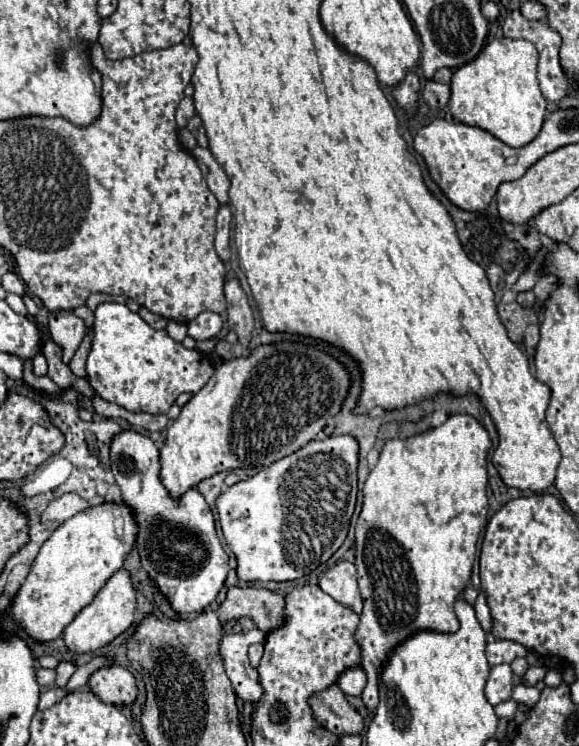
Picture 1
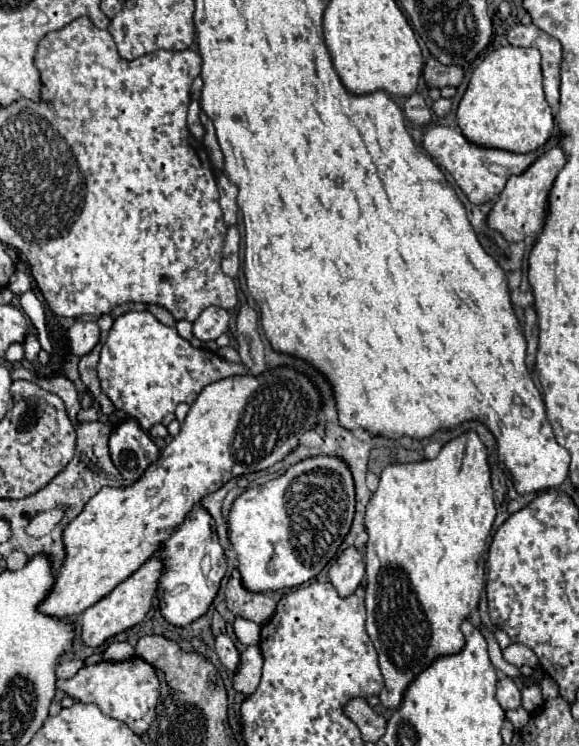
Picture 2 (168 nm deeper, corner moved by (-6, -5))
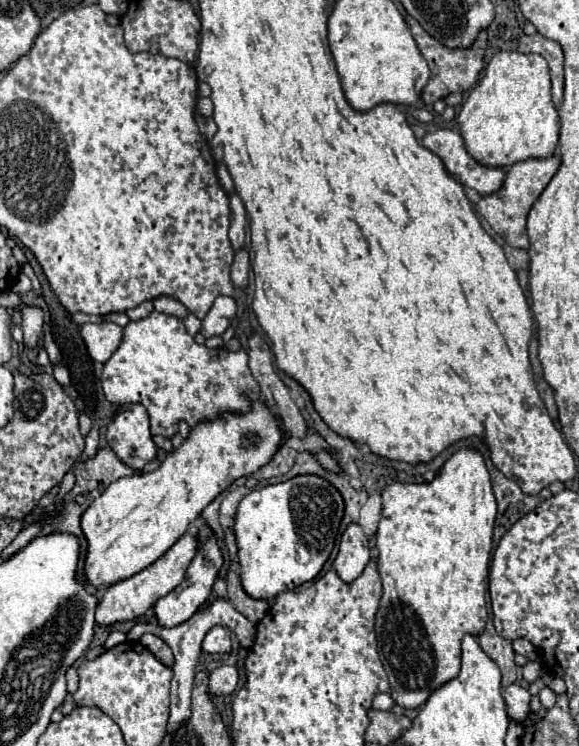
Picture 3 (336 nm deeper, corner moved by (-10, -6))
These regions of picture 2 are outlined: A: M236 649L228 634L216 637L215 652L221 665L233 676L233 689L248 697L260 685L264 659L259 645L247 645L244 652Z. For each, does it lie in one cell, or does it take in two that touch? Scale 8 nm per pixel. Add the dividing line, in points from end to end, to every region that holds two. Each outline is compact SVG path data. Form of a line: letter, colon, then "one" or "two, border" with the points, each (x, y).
A: two, border (241, 652), (239, 666), (232, 675)

